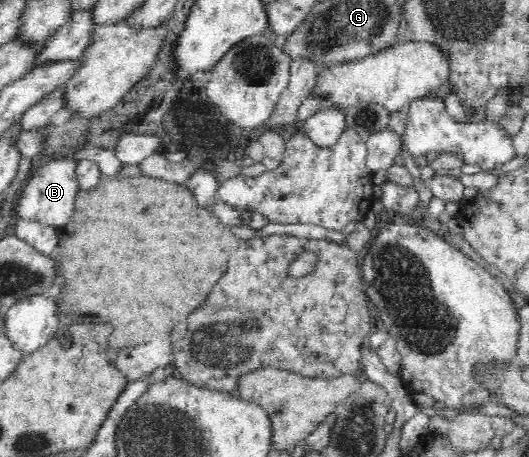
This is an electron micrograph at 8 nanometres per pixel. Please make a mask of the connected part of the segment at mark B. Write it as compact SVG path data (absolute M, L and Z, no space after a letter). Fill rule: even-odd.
M65 156L48 162L45 166L34 168L37 172L31 173L31 177L25 184L18 205L19 216L17 219L35 219L41 223L62 227L75 216L75 202L79 188L79 177L77 177L78 160L73 156Z

